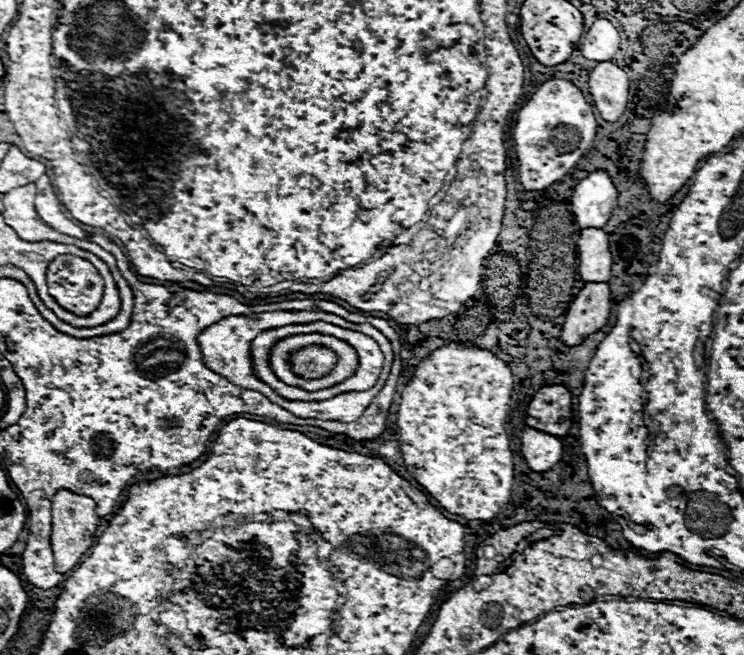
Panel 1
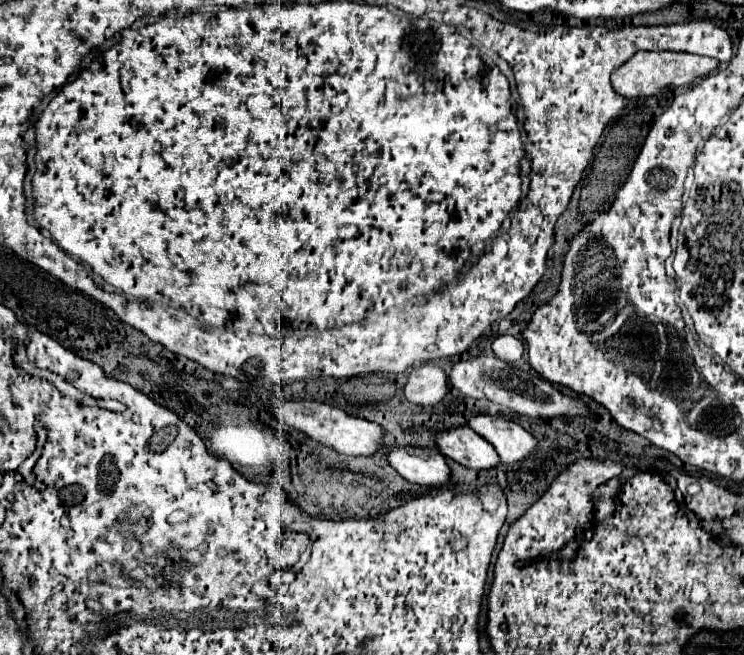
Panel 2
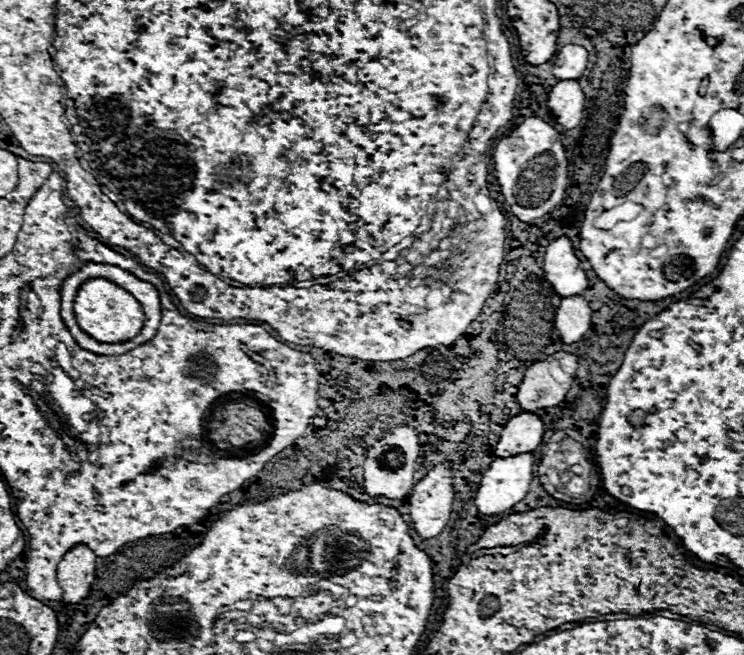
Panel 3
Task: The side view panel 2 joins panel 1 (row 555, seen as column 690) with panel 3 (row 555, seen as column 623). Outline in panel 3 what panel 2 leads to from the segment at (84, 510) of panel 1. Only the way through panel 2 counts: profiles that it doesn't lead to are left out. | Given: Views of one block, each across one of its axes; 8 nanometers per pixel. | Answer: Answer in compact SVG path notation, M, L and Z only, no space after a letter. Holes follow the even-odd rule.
M78 544L58 564L58 582L64 592L64 602L80 604L96 578L96 556L86 544Z

